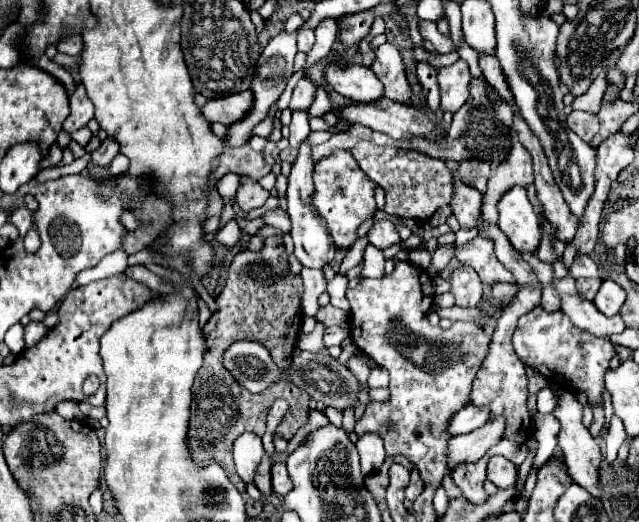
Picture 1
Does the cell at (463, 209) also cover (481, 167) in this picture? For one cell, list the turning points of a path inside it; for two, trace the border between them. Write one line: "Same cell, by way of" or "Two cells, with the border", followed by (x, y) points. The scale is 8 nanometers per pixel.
Two cells, with the border (456, 167), (462, 182), (475, 188), (483, 195)

